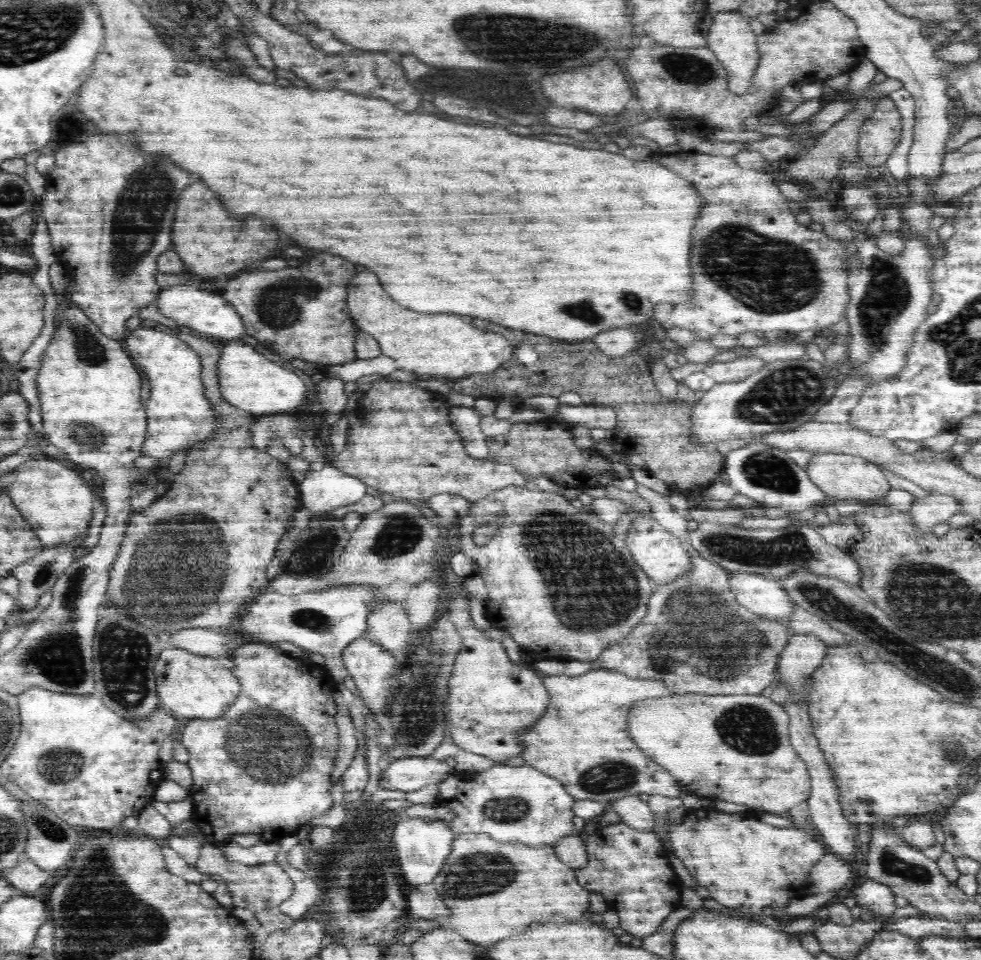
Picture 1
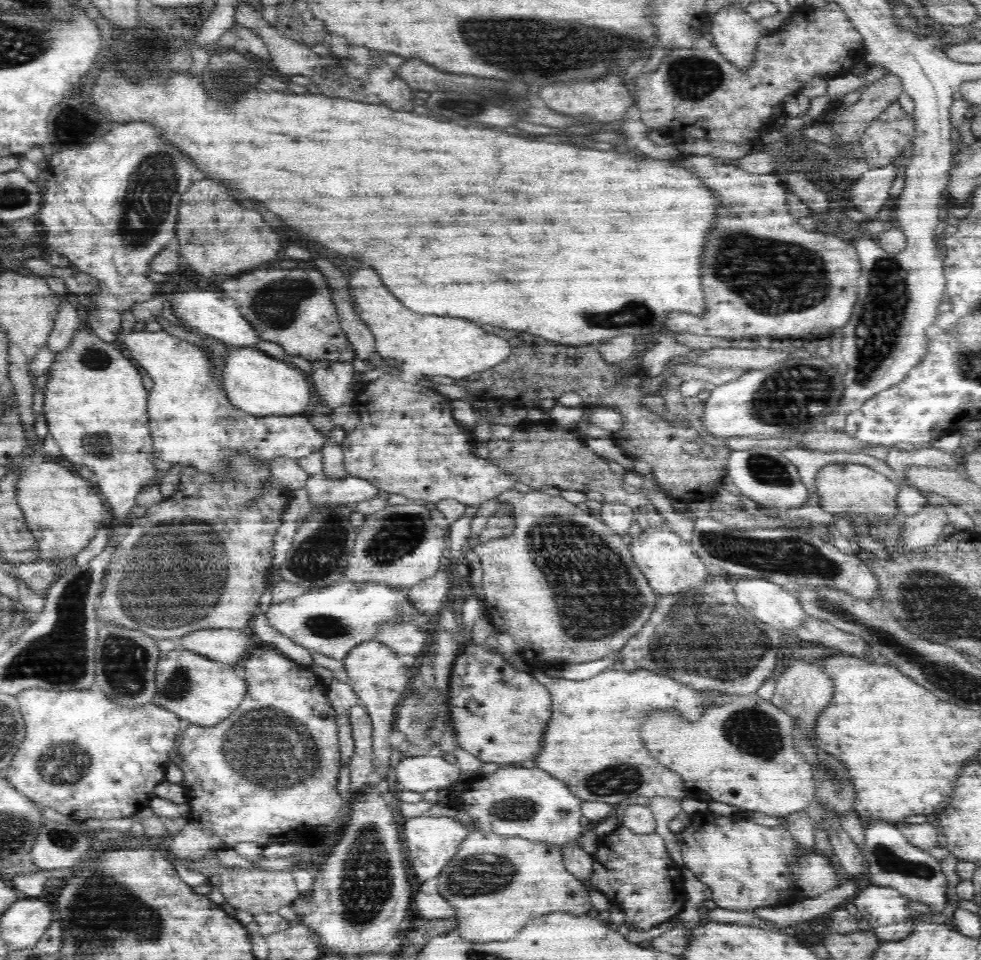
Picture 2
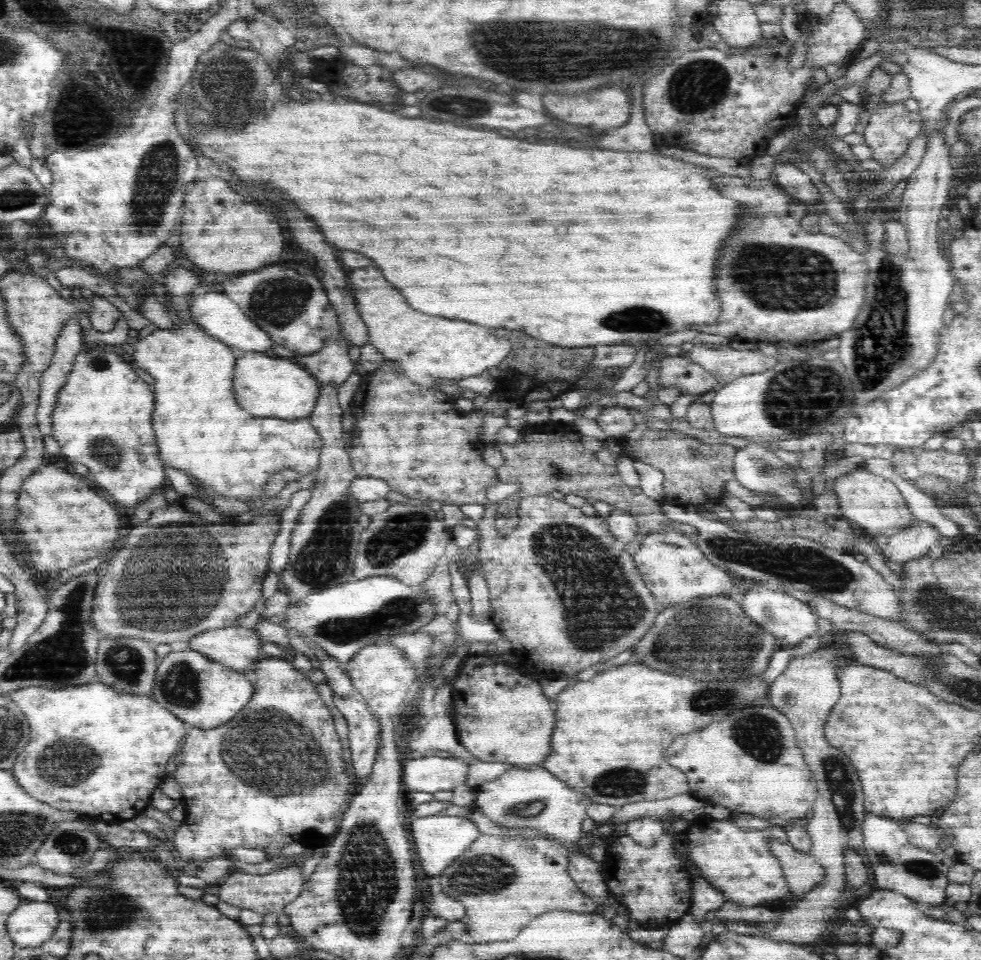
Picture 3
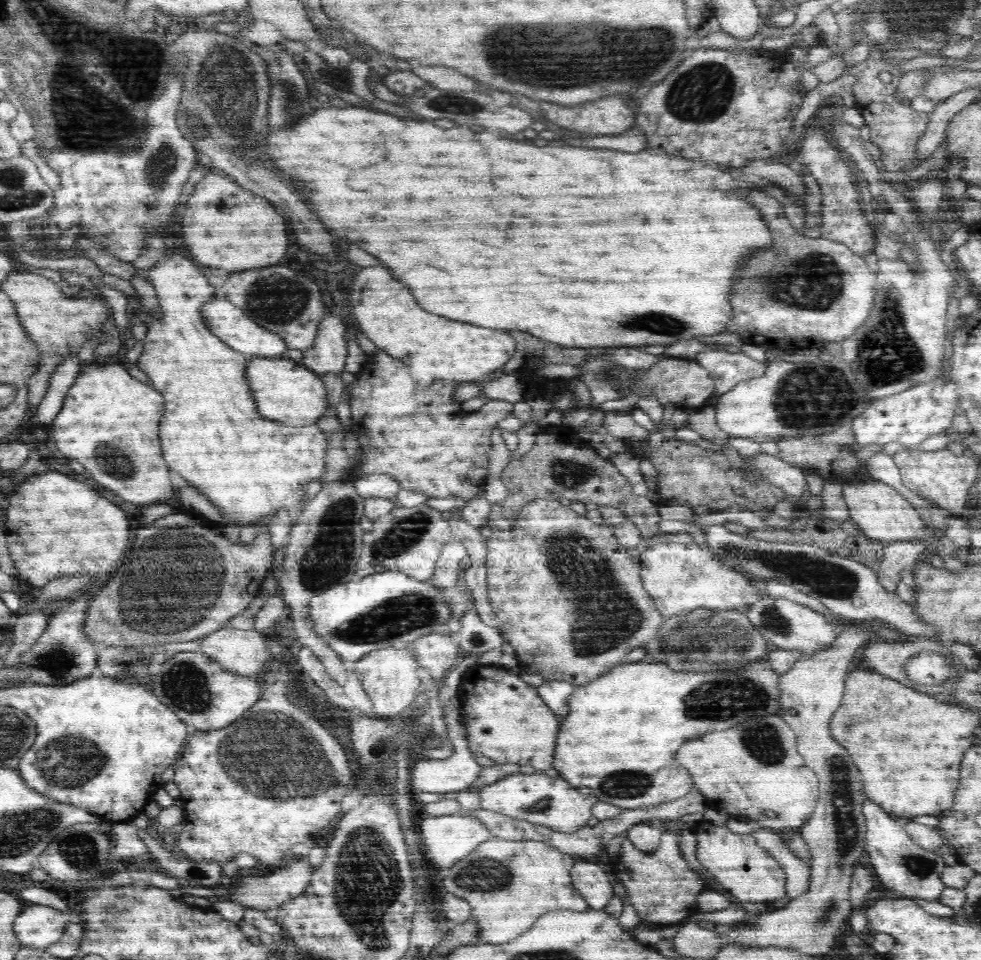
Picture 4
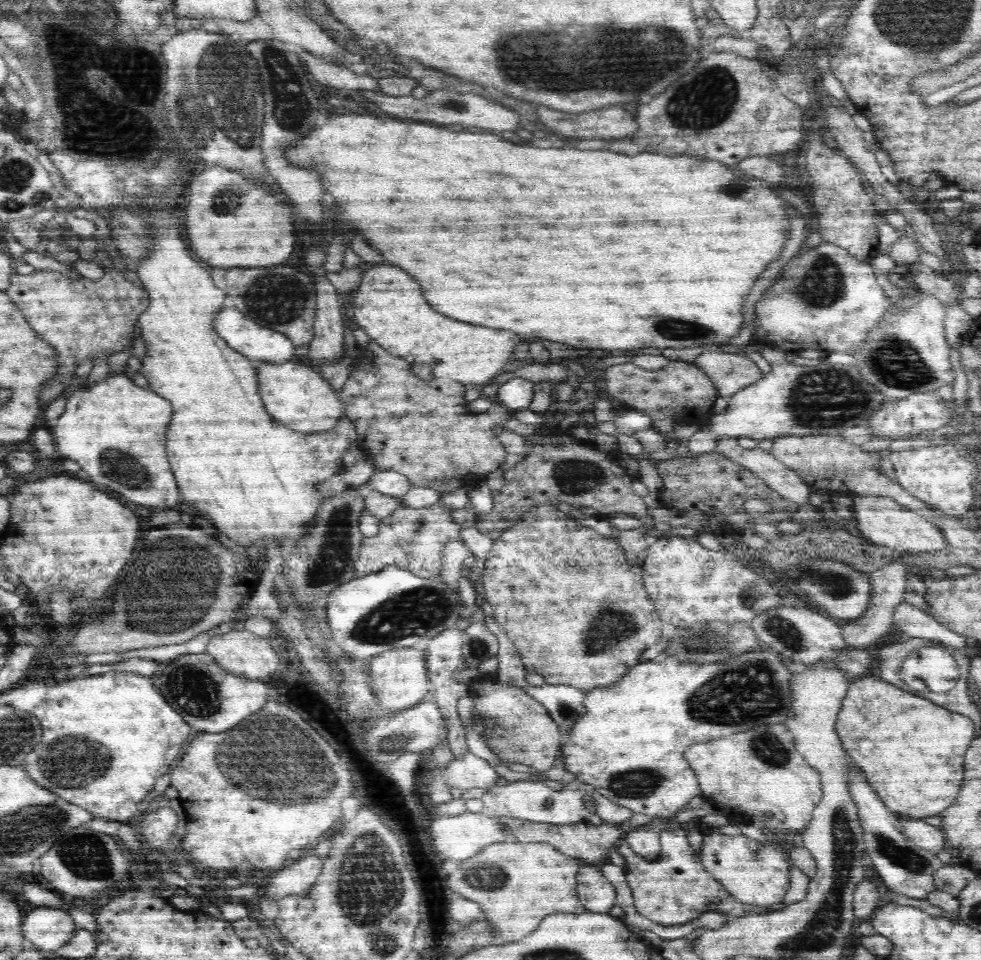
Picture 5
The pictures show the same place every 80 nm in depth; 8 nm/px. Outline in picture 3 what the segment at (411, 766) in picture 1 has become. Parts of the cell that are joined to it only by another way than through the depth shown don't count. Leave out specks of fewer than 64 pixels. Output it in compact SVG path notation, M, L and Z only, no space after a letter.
M404 756L403 786L405 791L440 792L464 785L468 763L460 757Z

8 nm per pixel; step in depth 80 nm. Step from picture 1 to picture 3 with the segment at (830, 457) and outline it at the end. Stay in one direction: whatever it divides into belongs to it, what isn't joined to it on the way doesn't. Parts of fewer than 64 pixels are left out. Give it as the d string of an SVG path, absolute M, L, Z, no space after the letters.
M862 466L855 469L854 472L834 478L832 489L838 495L840 513L853 526L863 529L865 534L872 536L888 534L888 530L893 530L896 533L908 528L912 522L916 522L915 516L908 511L908 505L897 486L886 480L885 477L868 472Z

